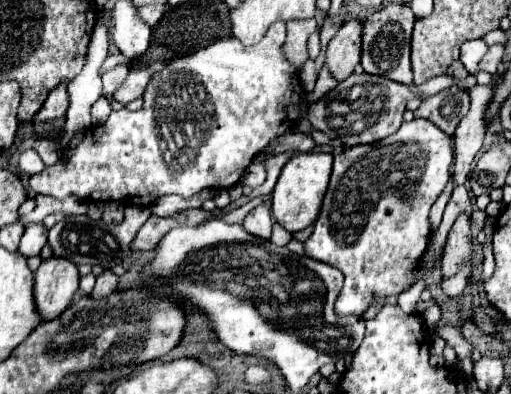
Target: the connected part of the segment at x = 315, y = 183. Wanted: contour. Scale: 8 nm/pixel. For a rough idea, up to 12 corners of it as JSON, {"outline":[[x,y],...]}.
{"outline":[[298,152],[272,192],[272,214],[296,232],[316,222],[332,154]]}

